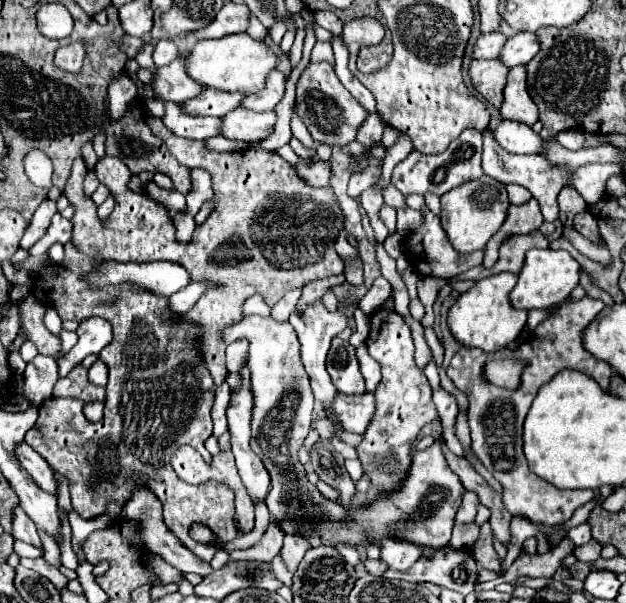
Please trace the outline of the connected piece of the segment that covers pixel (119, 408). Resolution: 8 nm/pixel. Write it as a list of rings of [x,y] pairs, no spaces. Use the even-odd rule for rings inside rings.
[[[70,242],[66,244],[64,266],[44,266],[44,262],[34,256],[28,256],[24,262],[24,268],[36,274],[34,296],[54,306],[62,320],[100,316],[112,324],[112,342],[98,354],[108,366],[104,418],[100,422],[89,422],[83,413],[82,400],[50,398],[40,406],[40,416],[26,434],[26,442],[40,452],[52,468],[68,478],[72,506],[82,518],[102,516],[108,502],[124,506],[134,486],[144,482],[162,502],[168,530],[194,556],[210,562],[220,546],[190,540],[188,528],[194,522],[202,522],[212,530],[216,540],[234,540],[234,494],[216,480],[192,486],[180,480],[170,466],[172,454],[182,444],[196,448],[208,464],[212,460],[204,442],[212,436],[210,408],[214,404],[216,386],[196,352],[196,332],[190,324],[182,322],[178,314],[168,312],[166,298],[144,288],[132,284],[94,288],[86,284],[82,276],[88,268],[94,268],[94,264],[96,260],[82,256]]]

